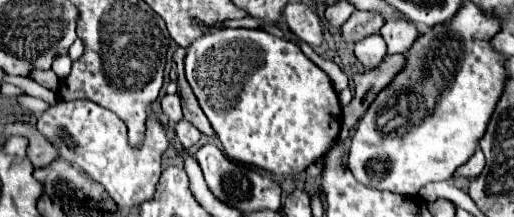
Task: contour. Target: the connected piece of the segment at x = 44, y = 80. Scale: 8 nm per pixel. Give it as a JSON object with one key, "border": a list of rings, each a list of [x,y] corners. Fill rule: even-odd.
{"border":[[[33,70],[27,74],[31,80],[35,80],[37,84],[49,88],[49,90],[55,90],[59,86],[59,78],[53,70]]]}

